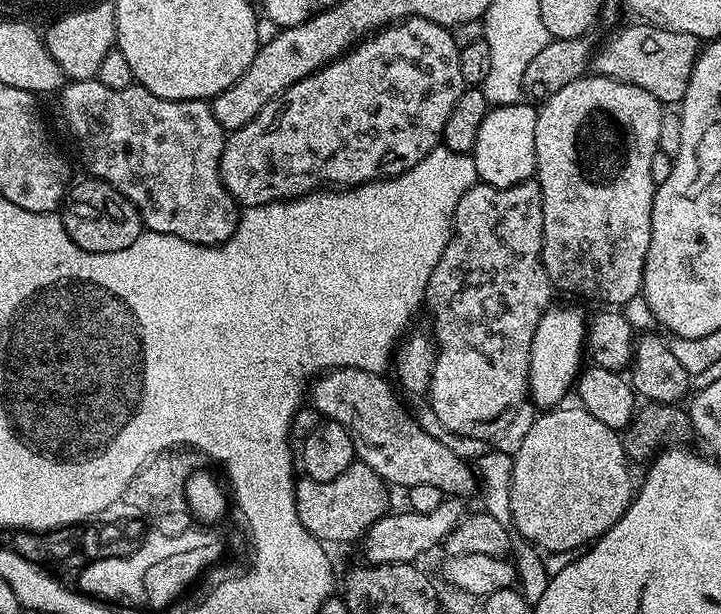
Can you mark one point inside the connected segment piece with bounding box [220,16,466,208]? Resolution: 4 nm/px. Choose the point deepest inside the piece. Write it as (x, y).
(375, 112)

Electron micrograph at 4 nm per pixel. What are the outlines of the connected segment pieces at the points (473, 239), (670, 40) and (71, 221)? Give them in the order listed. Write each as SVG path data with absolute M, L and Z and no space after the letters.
M535 179L525 180L523 184L515 184L509 188L495 188L489 184L478 182L466 192L458 202L456 213L452 219L452 237L448 240L446 250L434 266L434 274L430 274L430 282L424 291L424 304L426 312L433 316L431 335L438 345L436 361L432 371L432 382L427 393L432 396L430 407L442 422L445 432L457 432L466 438L478 438L479 440L495 441L495 436L500 436L516 420L524 400L529 399L528 394L528 367L530 366L530 348L534 342L535 331L538 330L540 319L544 317L550 305L553 303L552 292L554 285L546 274L546 266L542 262L542 246L544 245L544 231L542 230L542 190Z
M632 22L629 28L610 37L601 52L599 49L595 53L594 72L597 76L608 76L630 86L638 86L646 90L646 94L654 94L661 105L676 106L684 99L697 55L698 37L694 34L671 32L665 28L655 28L652 24Z
M95 178L73 183L62 205L66 234L87 252L113 252L130 246L142 231L140 215L135 206L114 186Z

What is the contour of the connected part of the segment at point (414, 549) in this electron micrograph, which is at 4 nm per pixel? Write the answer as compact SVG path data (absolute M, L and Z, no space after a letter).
M445 498L442 506L430 514L418 514L411 510L385 514L362 538L365 561L368 564L411 564L419 561L423 552L431 548L439 549L449 534L460 525L466 515L464 504L465 501L460 498Z

